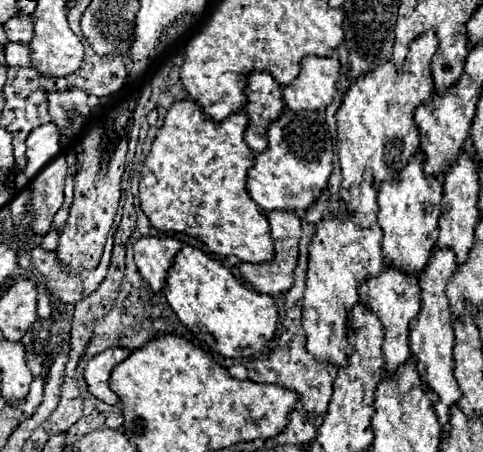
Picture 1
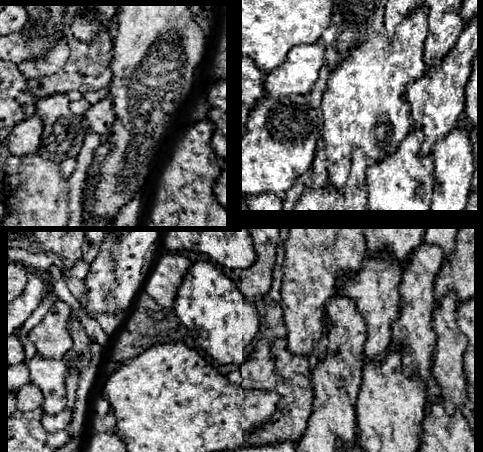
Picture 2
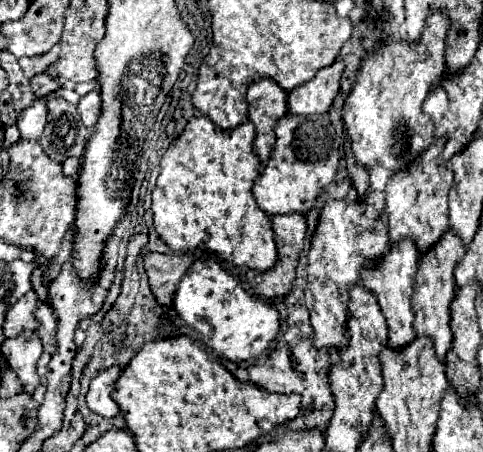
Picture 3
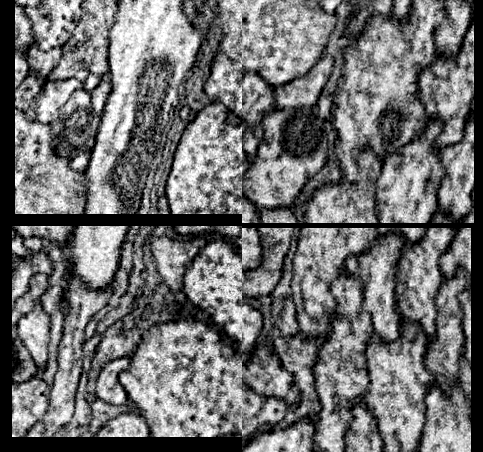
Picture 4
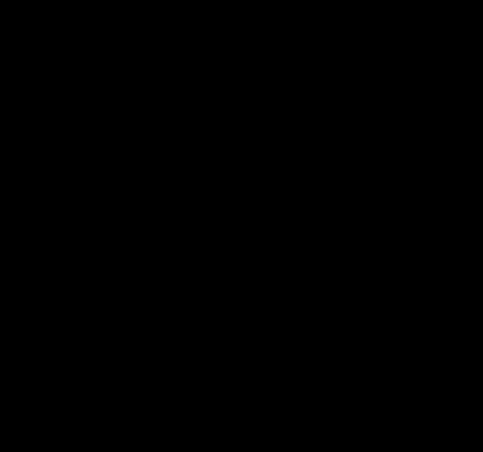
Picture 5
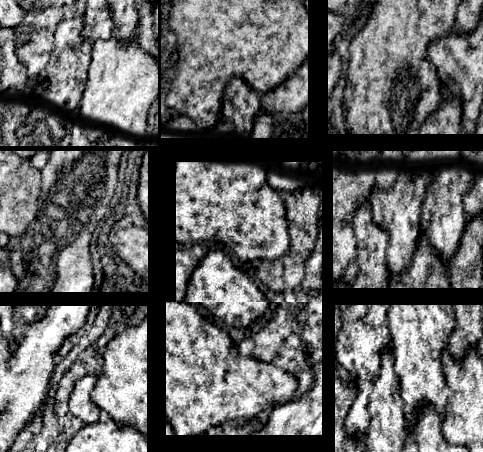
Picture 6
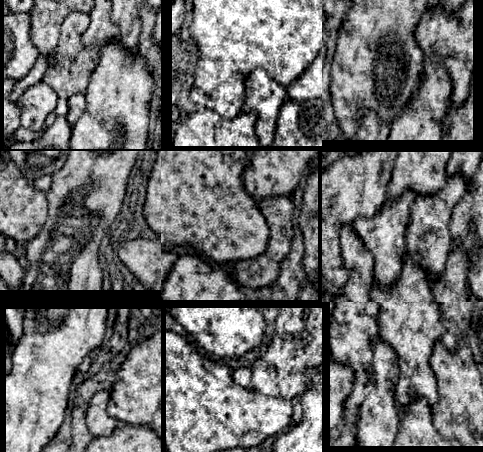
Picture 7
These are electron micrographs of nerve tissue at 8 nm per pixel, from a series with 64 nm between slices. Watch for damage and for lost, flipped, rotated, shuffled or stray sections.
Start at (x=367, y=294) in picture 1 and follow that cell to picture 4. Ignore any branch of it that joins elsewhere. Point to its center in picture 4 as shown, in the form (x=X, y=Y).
(x=377, y=269)

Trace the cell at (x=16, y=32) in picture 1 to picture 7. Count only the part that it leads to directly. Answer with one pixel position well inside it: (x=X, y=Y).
(x=18, y=2)

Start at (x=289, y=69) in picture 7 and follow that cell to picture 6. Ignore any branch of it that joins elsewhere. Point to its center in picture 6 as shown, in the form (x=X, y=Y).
(x=233, y=26)

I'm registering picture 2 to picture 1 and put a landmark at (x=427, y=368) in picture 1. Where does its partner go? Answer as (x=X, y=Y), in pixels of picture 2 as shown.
(x=412, y=371)

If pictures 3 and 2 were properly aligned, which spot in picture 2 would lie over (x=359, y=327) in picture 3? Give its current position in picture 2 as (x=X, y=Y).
(x=335, y=325)

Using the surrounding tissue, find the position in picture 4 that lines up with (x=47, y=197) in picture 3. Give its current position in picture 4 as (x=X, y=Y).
(x=62, y=185)

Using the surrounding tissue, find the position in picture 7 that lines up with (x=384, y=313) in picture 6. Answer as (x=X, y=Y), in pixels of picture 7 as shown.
(x=377, y=315)

